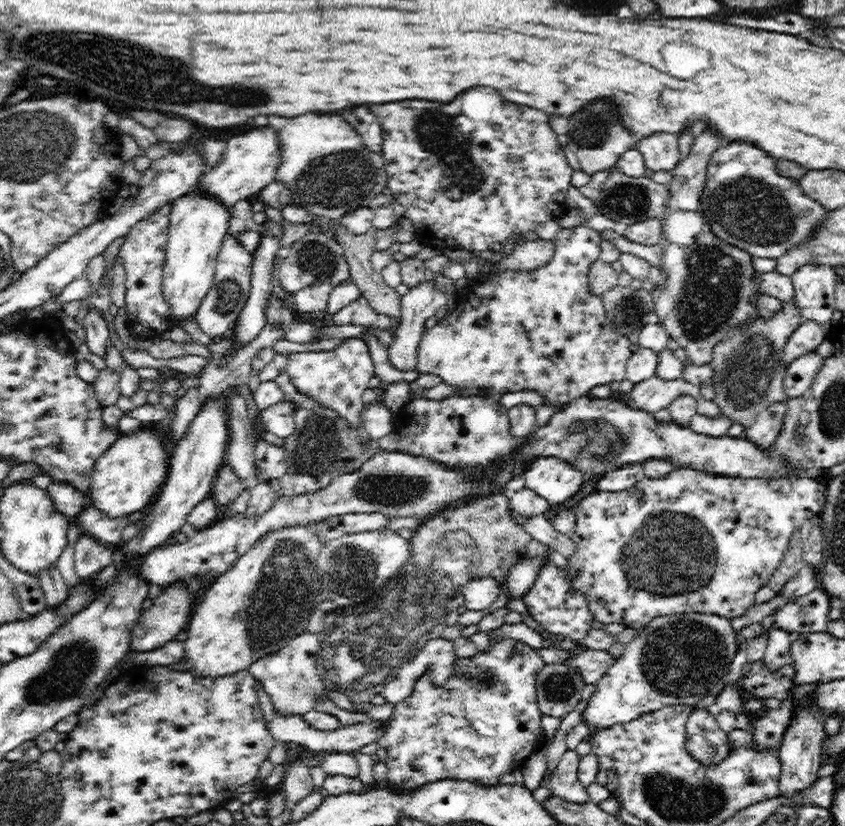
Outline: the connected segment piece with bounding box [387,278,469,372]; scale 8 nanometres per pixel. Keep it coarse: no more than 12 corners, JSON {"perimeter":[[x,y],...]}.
{"perimeter":[[425,281],[400,298],[400,322],[387,347],[390,364],[416,370],[426,320],[456,288],[438,291]]}

